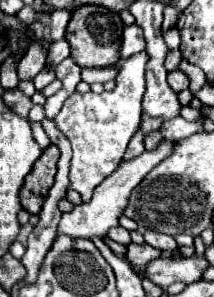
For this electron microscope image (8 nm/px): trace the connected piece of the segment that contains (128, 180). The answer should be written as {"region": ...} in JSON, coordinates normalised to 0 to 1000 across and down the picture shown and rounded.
{"region":[[[757,468],[729,502],[673,508],[664,522],[645,522],[645,529],[626,529],[626,535],[570,542],[561,569],[533,576],[495,609],[477,609],[477,623],[449,630],[421,684],[355,690],[346,710],[290,724],[271,785],[327,791],[327,798],[402,798],[402,805],[421,805],[421,798],[439,798],[439,791],[495,791],[514,764],[542,764],[542,758],[551,758],[551,737],[570,731],[570,717],[579,717],[579,704],[589,704],[589,690],[598,690],[598,670],[607,670],[617,636],[626,636],[766,529],[785,529],[785,522],[813,508],[813,488],[822,488],[822,481],[832,481],[822,468]]]}

